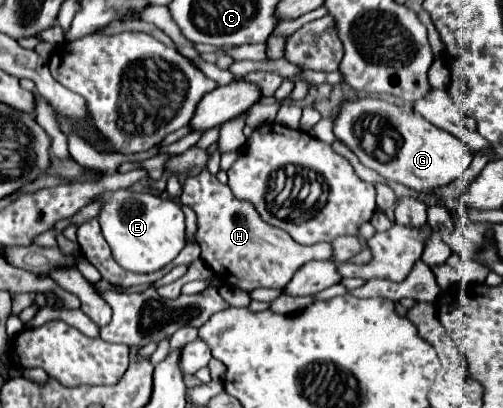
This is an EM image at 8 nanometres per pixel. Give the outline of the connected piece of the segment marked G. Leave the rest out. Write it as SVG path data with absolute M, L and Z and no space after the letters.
M377 98L345 100L337 110L333 132L359 156L361 164L387 180L395 180L427 196L435 196L439 186L457 180L473 160L473 154L457 136L439 130L419 114L403 112L393 102Z

